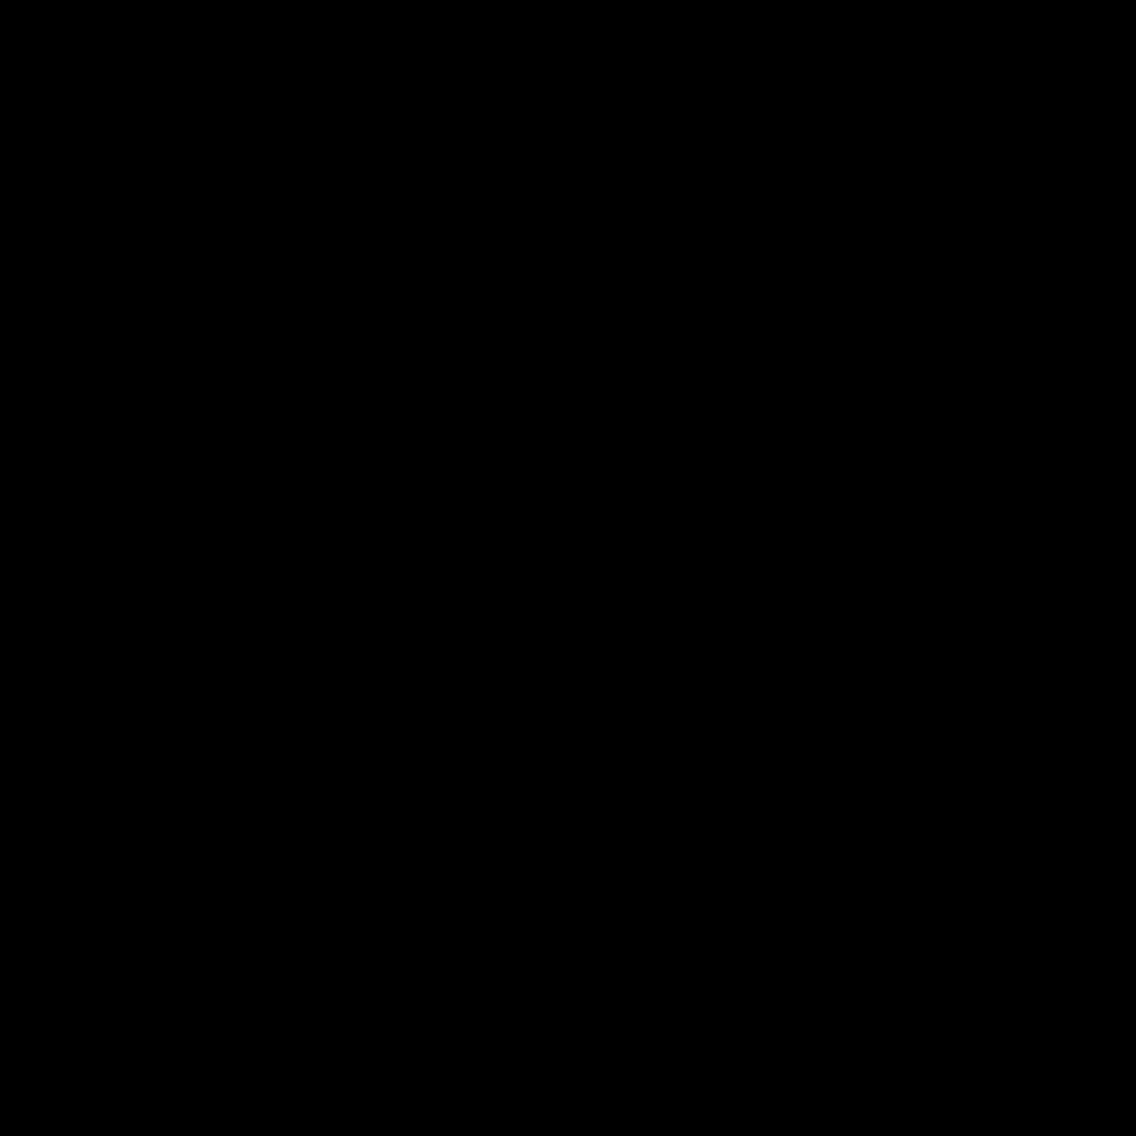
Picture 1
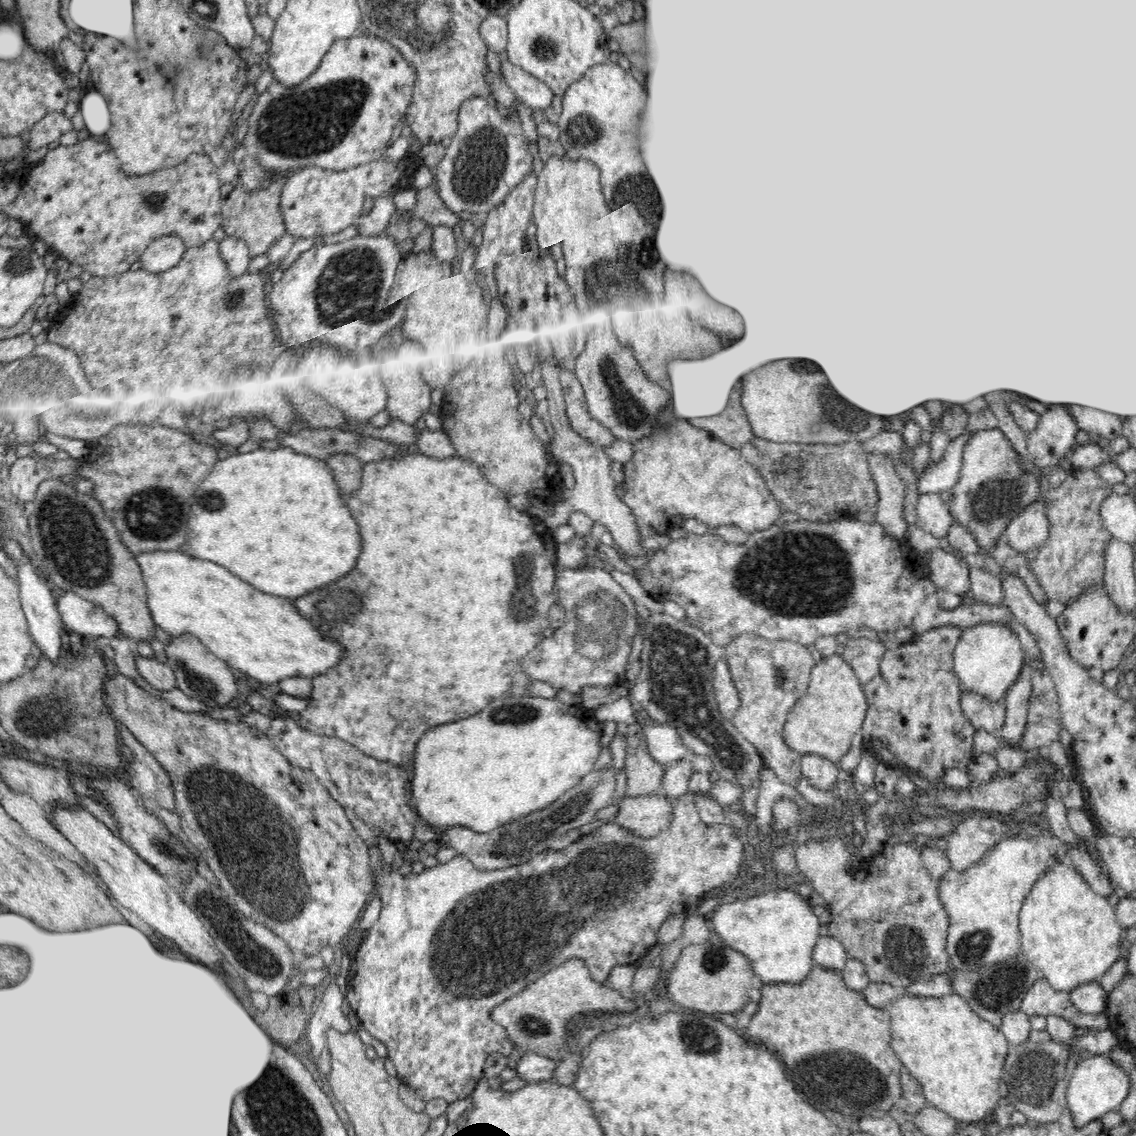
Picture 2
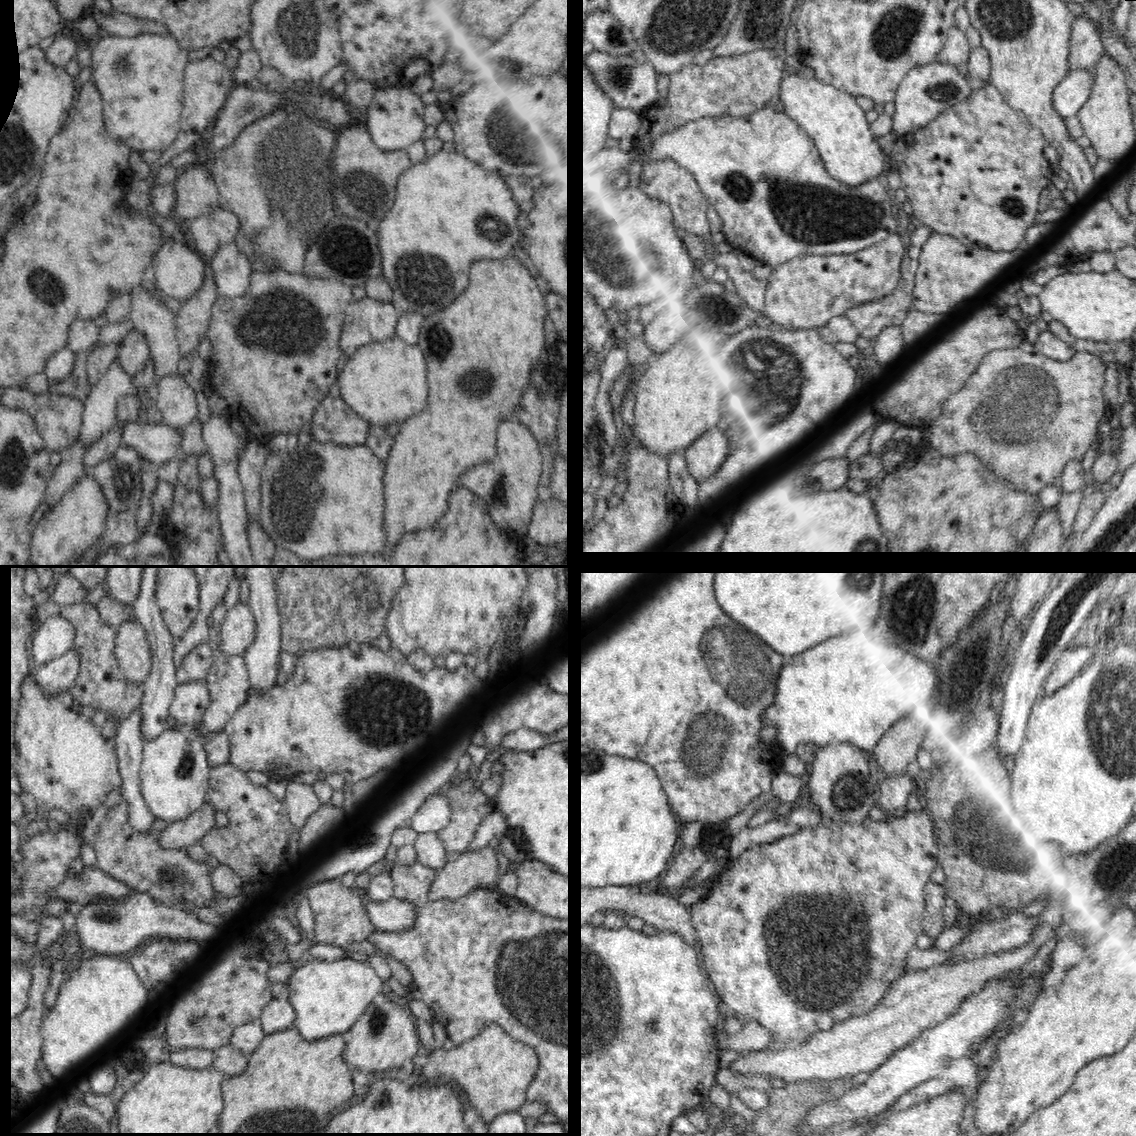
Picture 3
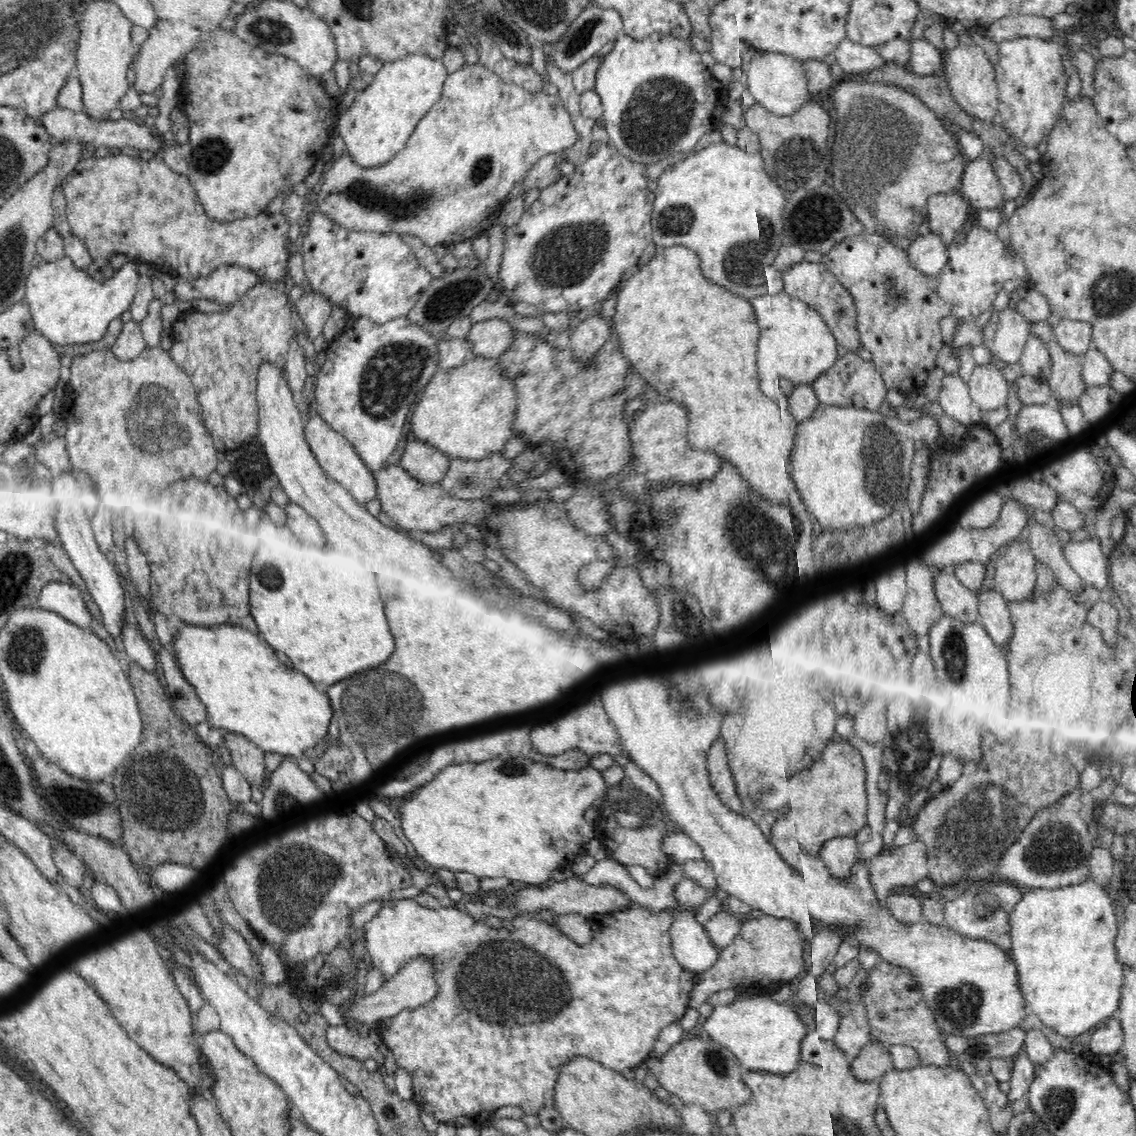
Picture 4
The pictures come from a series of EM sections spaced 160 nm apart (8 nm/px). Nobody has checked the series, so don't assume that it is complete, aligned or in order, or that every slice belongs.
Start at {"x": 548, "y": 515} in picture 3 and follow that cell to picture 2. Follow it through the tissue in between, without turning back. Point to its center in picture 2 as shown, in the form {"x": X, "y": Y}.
{"x": 575, "y": 402}

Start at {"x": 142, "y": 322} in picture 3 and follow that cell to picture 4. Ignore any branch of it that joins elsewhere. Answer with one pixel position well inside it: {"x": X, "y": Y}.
{"x": 1012, "y": 332}

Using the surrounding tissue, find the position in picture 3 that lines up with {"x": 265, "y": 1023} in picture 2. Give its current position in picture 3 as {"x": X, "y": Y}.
{"x": 844, "y": 1114}

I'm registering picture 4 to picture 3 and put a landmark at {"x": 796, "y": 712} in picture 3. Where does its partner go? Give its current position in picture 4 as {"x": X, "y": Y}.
{"x": 335, "y": 738}

